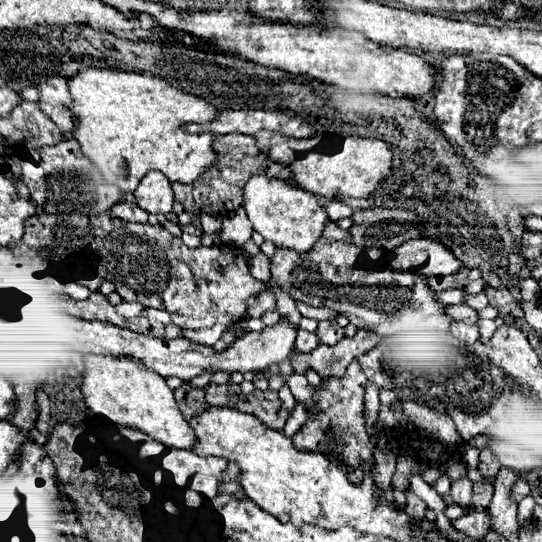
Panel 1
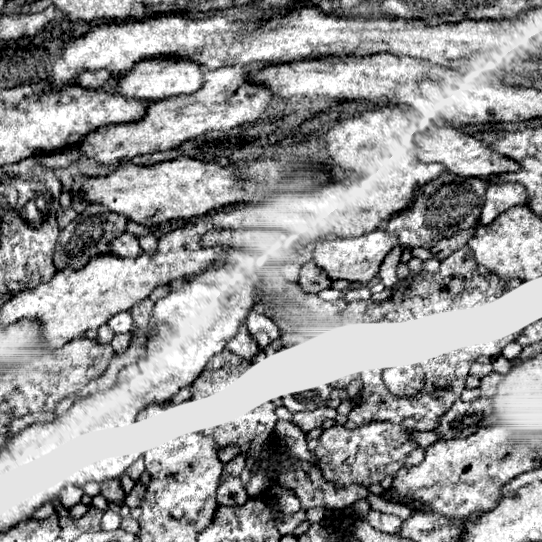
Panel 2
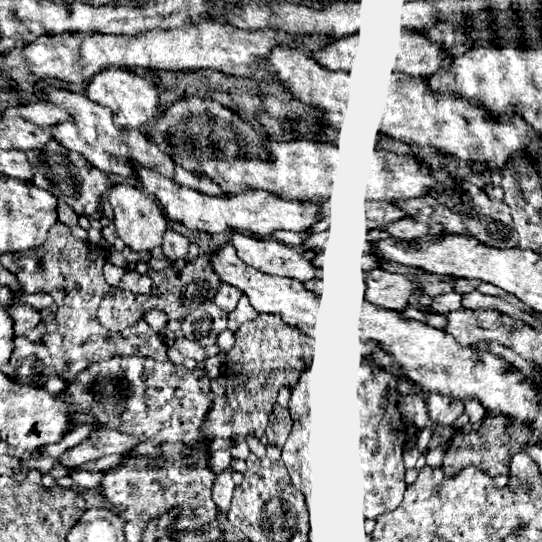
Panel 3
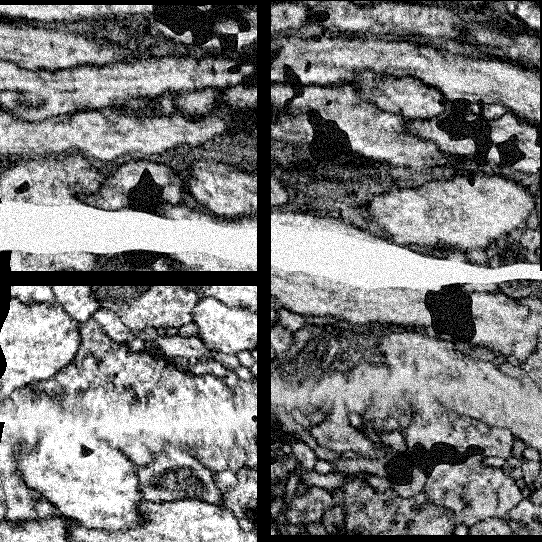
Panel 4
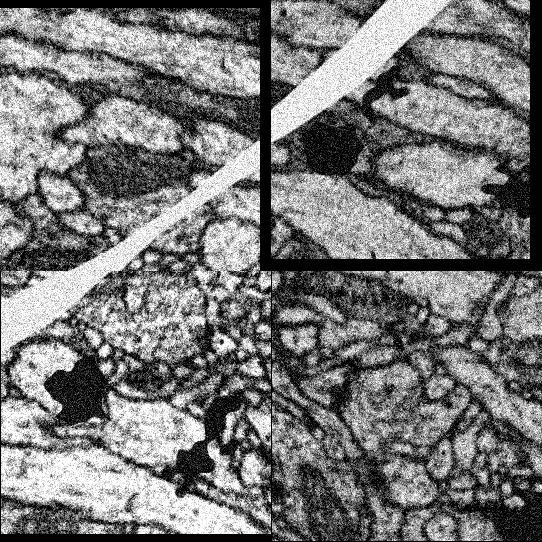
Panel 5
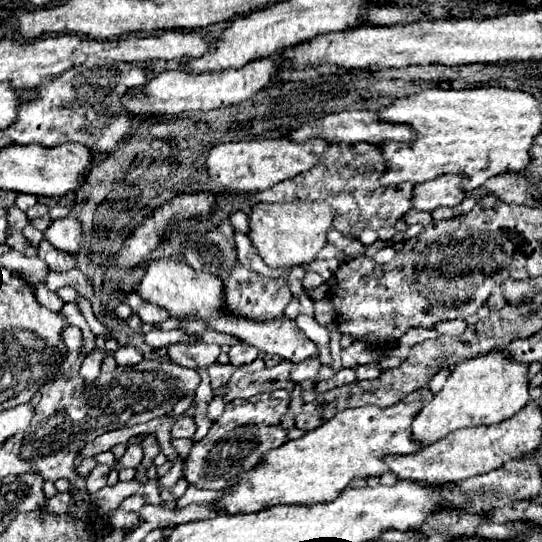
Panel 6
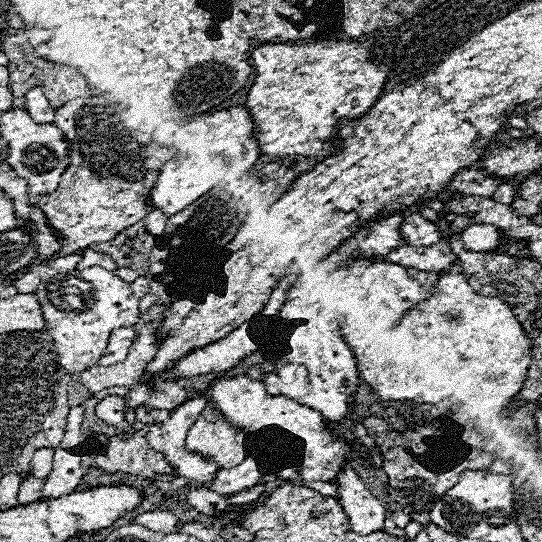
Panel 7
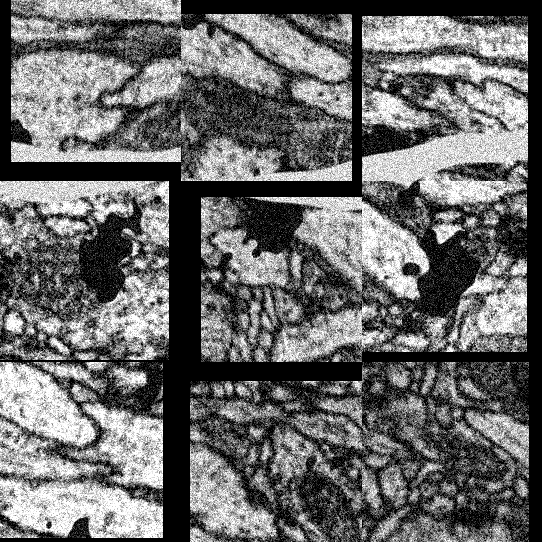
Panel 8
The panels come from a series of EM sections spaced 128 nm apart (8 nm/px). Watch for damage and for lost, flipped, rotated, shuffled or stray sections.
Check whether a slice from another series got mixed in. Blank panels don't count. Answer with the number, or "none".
7

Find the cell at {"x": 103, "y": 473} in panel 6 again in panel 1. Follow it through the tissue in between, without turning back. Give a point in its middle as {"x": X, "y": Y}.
{"x": 483, "y": 496}

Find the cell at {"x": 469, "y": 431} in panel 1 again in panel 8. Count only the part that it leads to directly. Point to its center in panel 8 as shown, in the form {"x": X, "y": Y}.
{"x": 476, "y": 465}

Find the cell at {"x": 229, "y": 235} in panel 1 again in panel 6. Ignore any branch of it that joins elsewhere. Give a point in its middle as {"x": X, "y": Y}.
{"x": 348, "y": 247}

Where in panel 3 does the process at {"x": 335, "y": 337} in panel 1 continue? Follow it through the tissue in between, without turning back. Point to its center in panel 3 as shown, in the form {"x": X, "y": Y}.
{"x": 227, "y": 298}

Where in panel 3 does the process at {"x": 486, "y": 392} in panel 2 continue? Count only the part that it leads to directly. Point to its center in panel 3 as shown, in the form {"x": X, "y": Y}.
{"x": 25, "y": 320}

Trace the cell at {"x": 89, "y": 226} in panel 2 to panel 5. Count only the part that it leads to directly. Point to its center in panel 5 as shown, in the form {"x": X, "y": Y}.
{"x": 487, "y": 241}

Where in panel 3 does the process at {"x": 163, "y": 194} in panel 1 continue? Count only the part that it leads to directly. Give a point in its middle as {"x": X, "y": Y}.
{"x": 14, "y": 164}

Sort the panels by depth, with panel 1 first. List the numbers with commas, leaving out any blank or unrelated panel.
1, 6, 8, 5, 4, 2, 3

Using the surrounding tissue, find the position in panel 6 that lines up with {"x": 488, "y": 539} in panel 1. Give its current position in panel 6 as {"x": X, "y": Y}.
{"x": 89, "y": 534}

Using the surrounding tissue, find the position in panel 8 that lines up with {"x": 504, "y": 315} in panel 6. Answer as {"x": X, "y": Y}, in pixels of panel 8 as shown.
{"x": 12, "y": 332}

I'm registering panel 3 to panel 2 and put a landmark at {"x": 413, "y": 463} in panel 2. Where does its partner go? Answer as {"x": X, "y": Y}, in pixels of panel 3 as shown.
{"x": 93, "y": 411}

